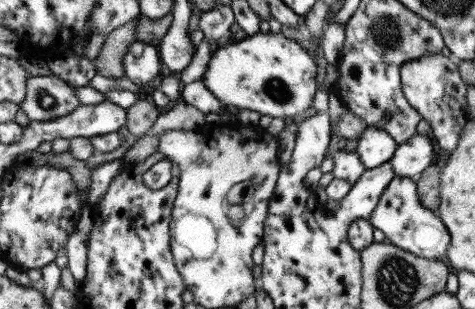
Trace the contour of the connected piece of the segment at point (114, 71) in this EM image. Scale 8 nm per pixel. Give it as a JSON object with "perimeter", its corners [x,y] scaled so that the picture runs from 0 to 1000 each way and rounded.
{"perimeter":[[[295,52],[269,65],[269,74],[248,84],[223,117],[208,188],[200,194],[211,243],[240,259],[263,246],[259,194],[269,155],[291,136],[291,74]]]}

